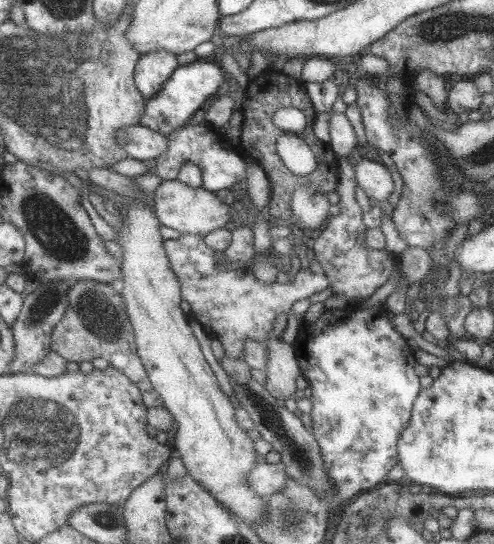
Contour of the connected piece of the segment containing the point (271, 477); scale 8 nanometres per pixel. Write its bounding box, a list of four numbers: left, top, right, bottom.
[247,461,286,499]

